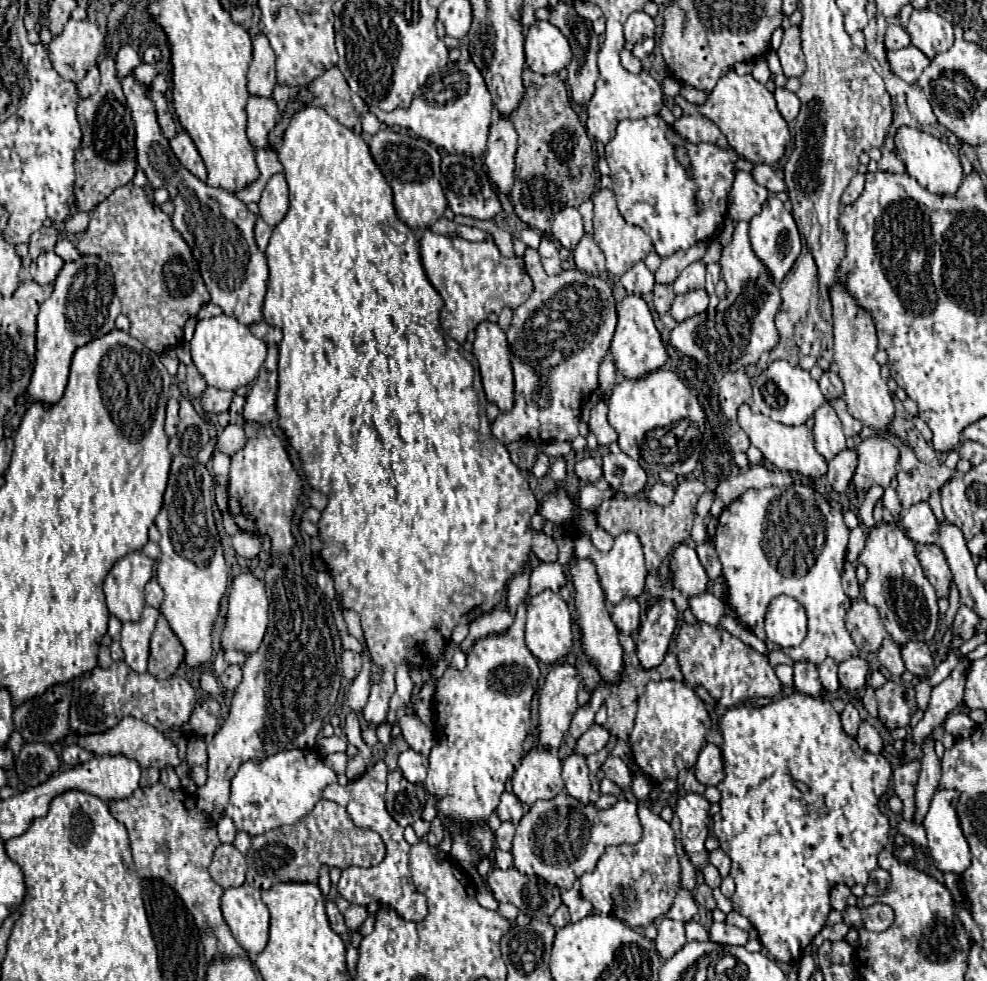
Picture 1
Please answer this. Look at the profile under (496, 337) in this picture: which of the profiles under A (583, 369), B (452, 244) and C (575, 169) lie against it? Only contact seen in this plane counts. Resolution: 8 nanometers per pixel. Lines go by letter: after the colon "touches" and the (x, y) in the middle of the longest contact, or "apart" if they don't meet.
A: touches (512, 373)
B: touches (480, 323)
C: apart

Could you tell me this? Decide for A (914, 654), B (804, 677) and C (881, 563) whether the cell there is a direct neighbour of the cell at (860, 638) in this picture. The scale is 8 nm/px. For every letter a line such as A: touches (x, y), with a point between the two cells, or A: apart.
A: apart
B: apart
C: touches (879, 613)

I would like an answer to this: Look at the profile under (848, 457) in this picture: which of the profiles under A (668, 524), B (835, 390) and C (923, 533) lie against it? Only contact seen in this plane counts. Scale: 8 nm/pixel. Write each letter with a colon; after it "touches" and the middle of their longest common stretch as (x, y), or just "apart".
A: apart
B: apart
C: apart

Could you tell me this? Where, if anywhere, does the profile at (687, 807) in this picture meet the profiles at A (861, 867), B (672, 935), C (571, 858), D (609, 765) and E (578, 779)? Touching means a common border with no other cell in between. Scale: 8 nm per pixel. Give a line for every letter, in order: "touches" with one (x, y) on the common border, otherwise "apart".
A: touches (709, 826)
B: apart
C: apart
D: apart
E: apart

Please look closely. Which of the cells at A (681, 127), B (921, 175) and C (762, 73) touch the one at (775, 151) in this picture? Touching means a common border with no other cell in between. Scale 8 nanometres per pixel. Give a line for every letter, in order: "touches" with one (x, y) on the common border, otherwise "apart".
A: touches (712, 121)
B: apart
C: touches (756, 80)

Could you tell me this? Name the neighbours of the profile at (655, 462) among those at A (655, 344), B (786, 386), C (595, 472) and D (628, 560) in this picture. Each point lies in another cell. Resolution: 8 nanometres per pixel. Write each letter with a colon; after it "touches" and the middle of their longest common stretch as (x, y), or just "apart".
A: touches (642, 378)
B: apart
C: apart
D: apart

